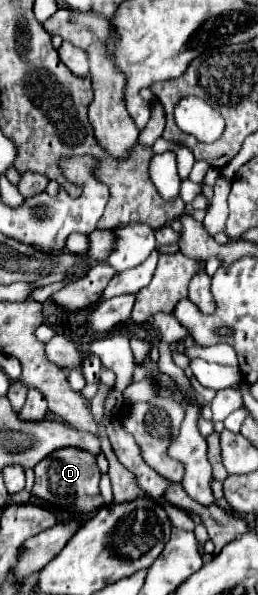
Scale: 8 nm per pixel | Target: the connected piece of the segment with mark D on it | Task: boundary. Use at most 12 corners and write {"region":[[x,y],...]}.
{"region":[[56,450],[34,466],[32,496],[60,512],[104,506],[96,458]]}

